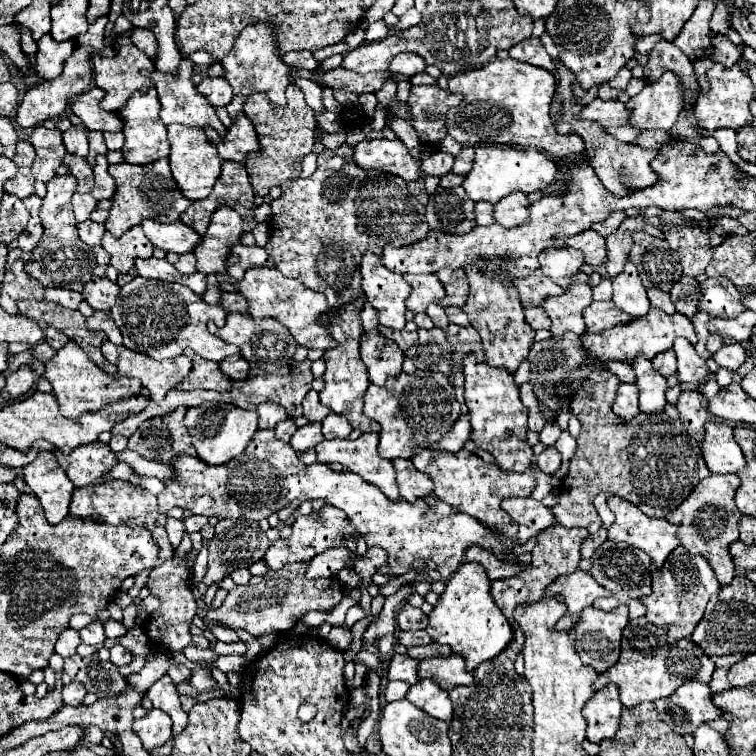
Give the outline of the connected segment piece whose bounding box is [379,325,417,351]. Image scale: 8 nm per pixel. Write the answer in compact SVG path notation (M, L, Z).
M379 325L379 331L381 331L387 339L395 341L395 343L401 347L401 351L411 349L411 347L415 345L415 341L417 341L417 333L409 333L409 331L395 331L395 329L383 327L383 325Z

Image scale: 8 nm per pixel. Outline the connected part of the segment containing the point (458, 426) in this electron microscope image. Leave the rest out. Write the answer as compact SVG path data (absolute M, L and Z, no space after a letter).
M461 415L457 421L455 421L455 427L451 427L451 431L439 439L437 443L431 443L429 447L431 449L441 449L441 451L461 451L463 445L469 441L471 437L471 423L469 423L469 415Z

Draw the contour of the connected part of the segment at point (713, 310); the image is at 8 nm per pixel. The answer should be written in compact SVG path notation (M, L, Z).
M711 277L701 283L699 309L709 313L711 317L735 319L745 311L743 295L725 277Z

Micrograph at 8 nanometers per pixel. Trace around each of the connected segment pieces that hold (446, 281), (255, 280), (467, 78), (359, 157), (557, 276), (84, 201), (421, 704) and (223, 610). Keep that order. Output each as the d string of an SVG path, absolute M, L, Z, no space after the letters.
M445 267L445 269L437 271L437 277L443 283L445 293L447 293L439 303L443 307L451 307L451 305L463 307L463 303L467 301L467 291L469 291L469 283L467 283L465 271L463 269Z
M251 267L239 283L239 293L245 295L249 301L247 313L251 317L275 317L279 323L283 323L291 331L291 335L299 345L307 349L323 349L323 351L335 347L335 341L327 331L329 307L323 293L311 291L297 279L289 279L269 267Z
M515 59L489 61L479 69L453 75L449 79L449 91L463 95L463 101L459 103L459 107L449 109L449 113L447 113L447 131L459 143L471 143L473 147L475 145L533 147L533 149L545 151L553 157L571 157L571 155L583 153L583 139L579 139L579 135L575 135L575 133L567 133L567 135L555 133L553 121L549 117L551 97L553 97L553 91L555 91L555 77L547 69L527 65L527 63L521 63L521 61L515 61Z
M365 139L355 147L355 163L359 167L373 167L391 175L399 175L405 181L413 181L421 177L421 159L415 159L401 139Z
M573 247L563 249L551 249L543 251L539 255L539 267L541 271L557 285L567 287L573 283L573 275L579 273L579 267L583 265L583 253L575 251Z
M75 193L73 195L73 211L75 211L75 219L77 223L87 221L91 211L97 207L97 199L91 193Z
M419 679L415 685L411 685L407 691L407 701L435 719L443 719L447 723L453 719L451 699L447 691L439 691L437 683L433 683L431 679Z
M289 563L279 571L269 571L263 577L253 577L247 585L237 587L233 591L229 591L229 595L225 597L223 605L219 609L211 609L207 613L209 619L217 619L221 623L225 623L229 629L245 629L251 635L265 635L265 633L277 633L277 631L289 631L297 621L303 619L305 613L309 611L329 611L331 607L335 607L341 597L343 597L343 587L337 581L337 577L327 577L327 579L307 579L305 571L307 571L309 563Z

